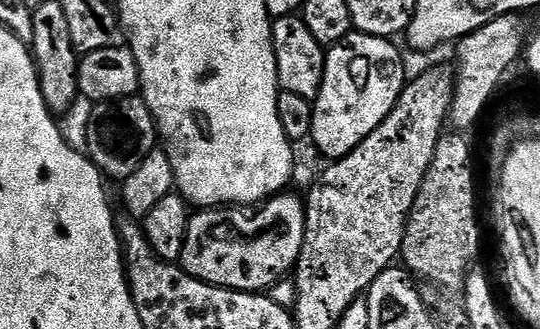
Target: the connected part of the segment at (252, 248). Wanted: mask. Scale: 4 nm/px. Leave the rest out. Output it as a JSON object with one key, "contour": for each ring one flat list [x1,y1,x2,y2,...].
{"contour":[[281,193,271,199,253,206,251,209,237,209,228,205,223,209,200,209,188,220,184,248,178,263,187,275,201,279,215,287,229,287,232,291,267,292,275,283,281,282,284,275,293,270,302,253,304,240,305,200,299,195]]}

